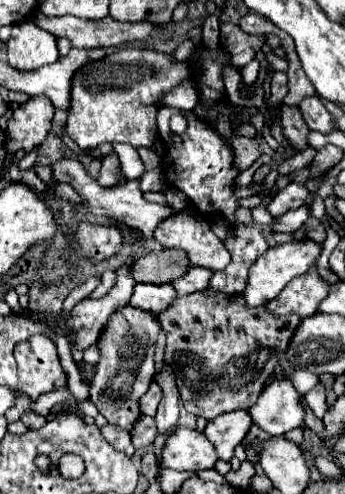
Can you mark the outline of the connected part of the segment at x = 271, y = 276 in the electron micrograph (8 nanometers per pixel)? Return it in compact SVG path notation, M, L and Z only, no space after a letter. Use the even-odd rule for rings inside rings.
M305 239L303 243L283 243L283 245L275 245L275 247L269 247L253 265L251 265L251 271L249 271L249 279L247 279L247 287L245 291L241 293L241 297L245 299L245 305L247 307L259 307L259 305L265 305L267 301L275 299L283 287L297 275L303 275L309 265L317 263L317 257L321 253L321 247L311 241L311 239Z

